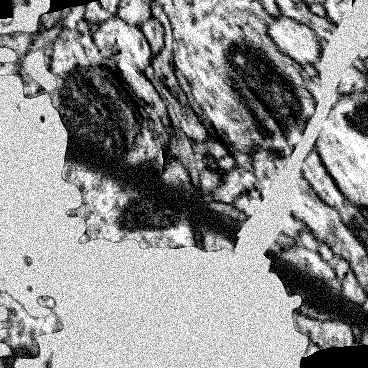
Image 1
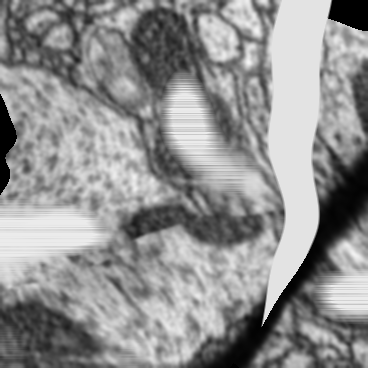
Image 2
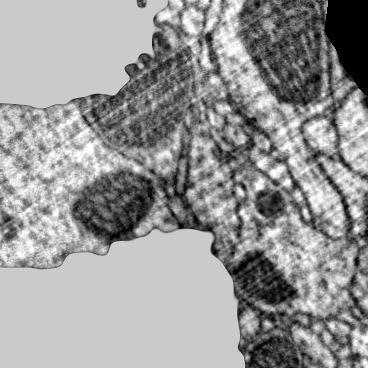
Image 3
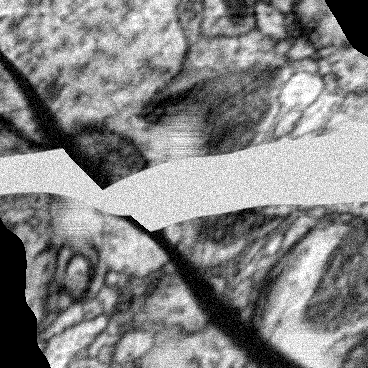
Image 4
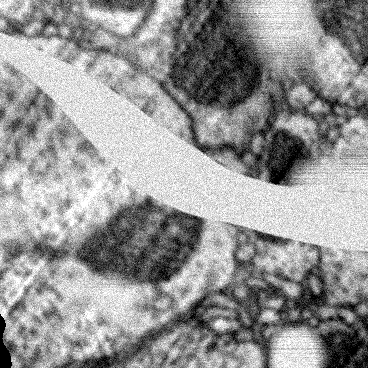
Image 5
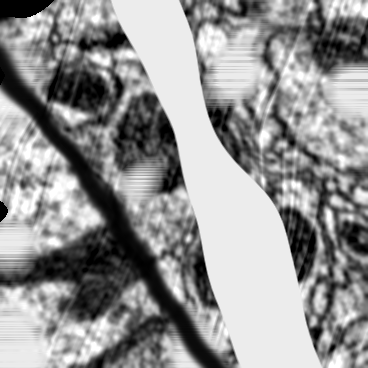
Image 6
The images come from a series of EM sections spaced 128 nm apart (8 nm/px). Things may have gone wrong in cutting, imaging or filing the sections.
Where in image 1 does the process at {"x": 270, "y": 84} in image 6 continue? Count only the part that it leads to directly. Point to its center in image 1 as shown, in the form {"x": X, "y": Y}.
{"x": 133, "y": 4}

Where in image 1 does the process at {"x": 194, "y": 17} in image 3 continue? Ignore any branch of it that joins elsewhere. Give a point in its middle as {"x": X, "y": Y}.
{"x": 154, "y": 31}

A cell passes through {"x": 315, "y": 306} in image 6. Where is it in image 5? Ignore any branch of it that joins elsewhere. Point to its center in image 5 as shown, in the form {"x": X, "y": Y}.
{"x": 314, "y": 283}

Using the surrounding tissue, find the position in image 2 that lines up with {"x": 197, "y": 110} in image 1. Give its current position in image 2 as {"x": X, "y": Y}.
{"x": 324, "y": 124}

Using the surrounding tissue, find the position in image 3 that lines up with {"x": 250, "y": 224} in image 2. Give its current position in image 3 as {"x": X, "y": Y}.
{"x": 151, "y": 197}

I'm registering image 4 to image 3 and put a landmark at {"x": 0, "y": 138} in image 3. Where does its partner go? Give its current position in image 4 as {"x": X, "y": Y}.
{"x": 109, "y": 28}

